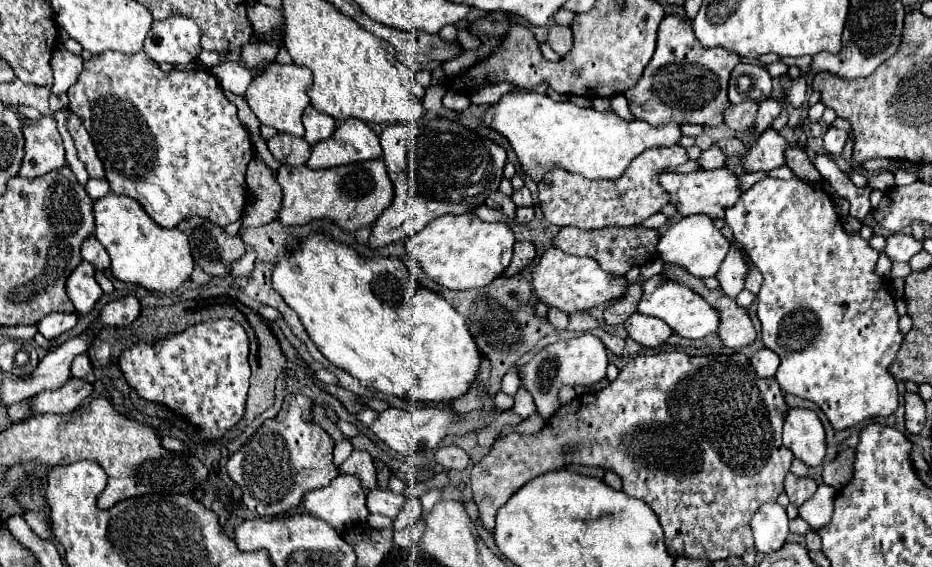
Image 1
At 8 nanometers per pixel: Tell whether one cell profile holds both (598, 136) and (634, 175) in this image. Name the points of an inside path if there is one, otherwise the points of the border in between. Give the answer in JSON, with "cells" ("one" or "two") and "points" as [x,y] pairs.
{"cells":"two","points":[[579,174],[591,180],[614,180],[624,174],[628,165],[636,157],[639,157],[640,153],[648,149],[662,147]]}

